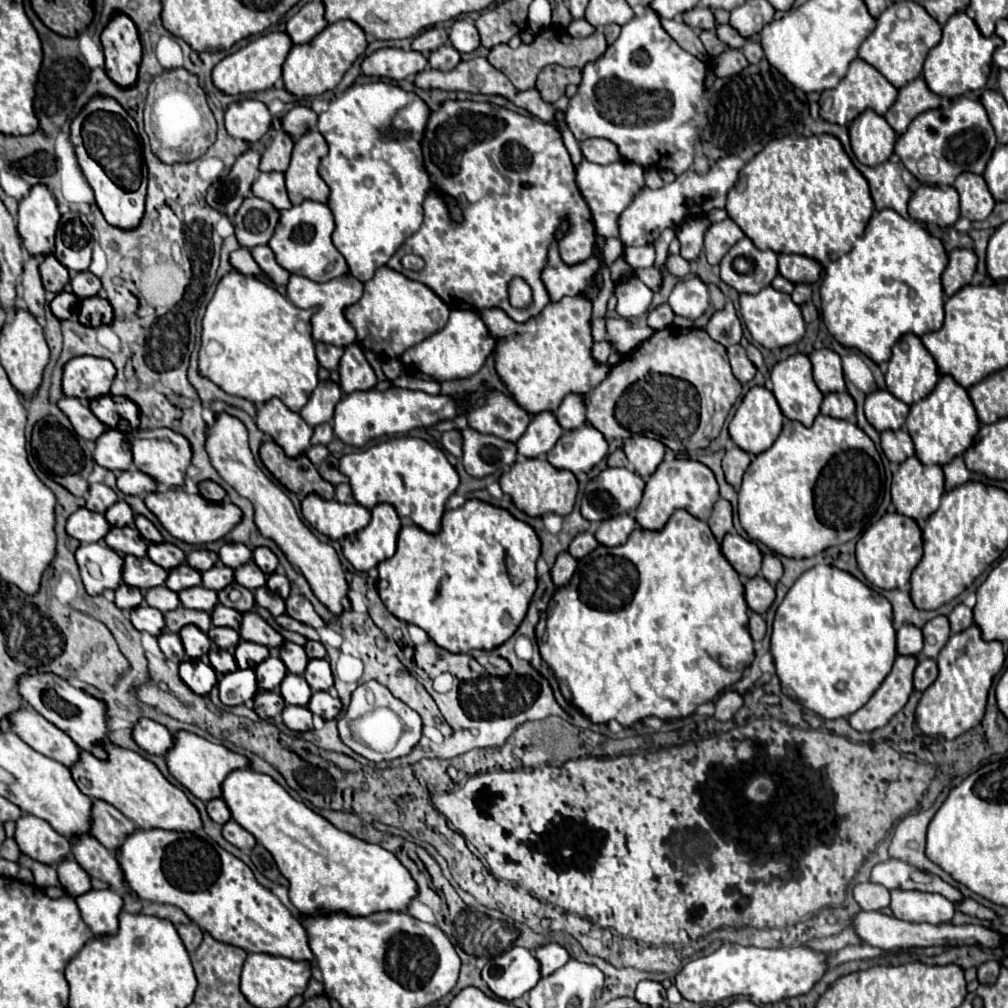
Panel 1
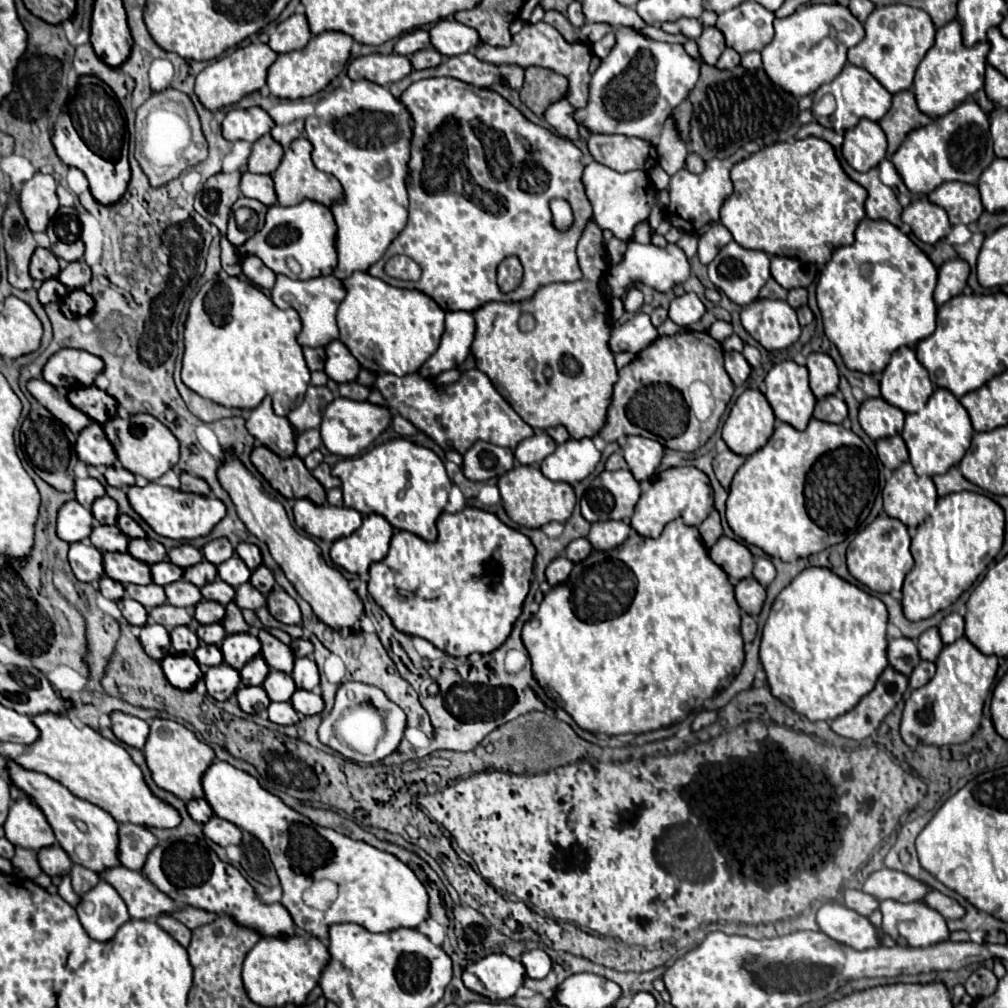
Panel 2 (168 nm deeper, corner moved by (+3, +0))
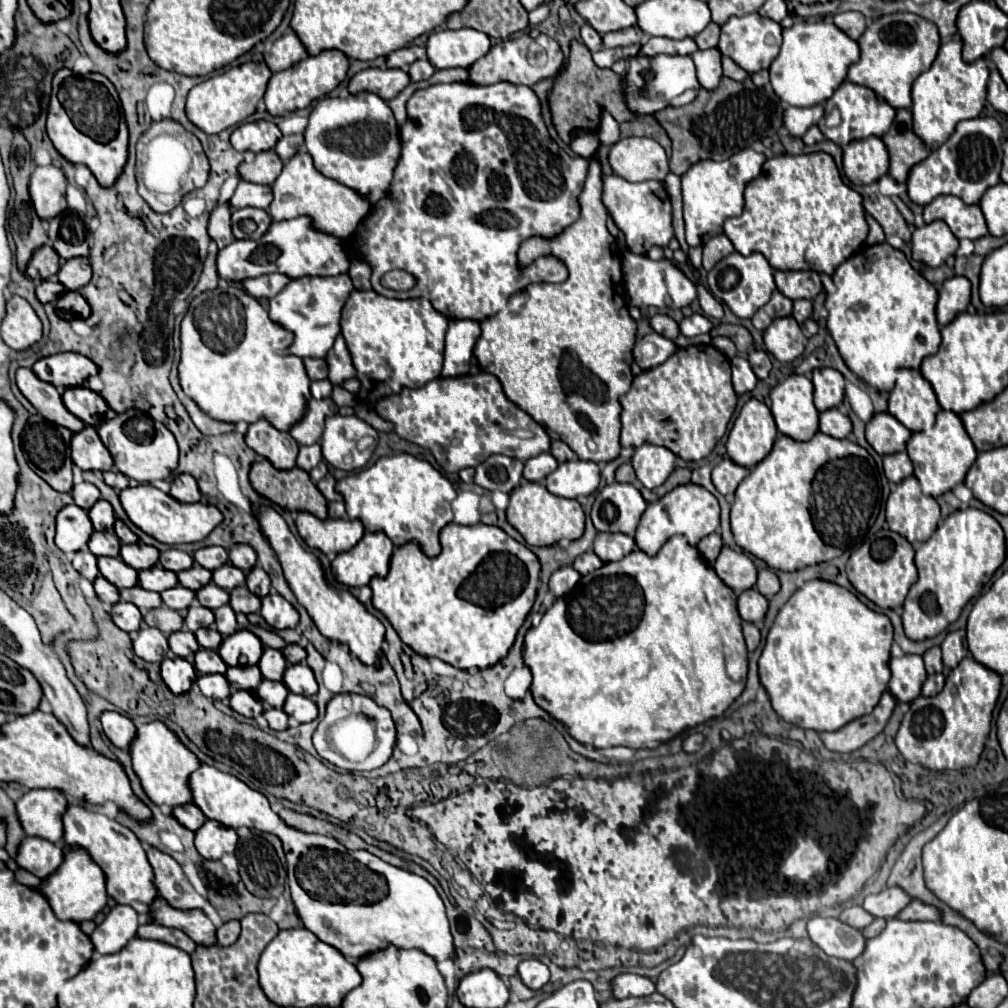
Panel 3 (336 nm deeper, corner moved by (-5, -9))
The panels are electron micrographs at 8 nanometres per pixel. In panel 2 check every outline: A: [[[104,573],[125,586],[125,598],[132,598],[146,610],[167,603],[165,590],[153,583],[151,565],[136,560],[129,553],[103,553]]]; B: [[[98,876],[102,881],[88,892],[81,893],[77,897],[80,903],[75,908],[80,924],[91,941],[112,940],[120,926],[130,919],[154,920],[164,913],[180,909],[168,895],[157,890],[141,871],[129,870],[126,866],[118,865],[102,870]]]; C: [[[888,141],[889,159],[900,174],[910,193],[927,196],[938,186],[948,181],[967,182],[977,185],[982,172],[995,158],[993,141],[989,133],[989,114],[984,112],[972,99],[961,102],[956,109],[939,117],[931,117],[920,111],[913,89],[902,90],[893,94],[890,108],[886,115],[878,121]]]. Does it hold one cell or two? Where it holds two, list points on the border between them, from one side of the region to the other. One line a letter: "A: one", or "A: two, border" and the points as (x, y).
A: two, border (152, 583), (130, 583), (125, 587)
B: two, border (102, 881), (106, 881), (119, 895), (131, 918)
C: two, border (934, 118), (925, 125), (914, 128), (898, 148), (888, 155)

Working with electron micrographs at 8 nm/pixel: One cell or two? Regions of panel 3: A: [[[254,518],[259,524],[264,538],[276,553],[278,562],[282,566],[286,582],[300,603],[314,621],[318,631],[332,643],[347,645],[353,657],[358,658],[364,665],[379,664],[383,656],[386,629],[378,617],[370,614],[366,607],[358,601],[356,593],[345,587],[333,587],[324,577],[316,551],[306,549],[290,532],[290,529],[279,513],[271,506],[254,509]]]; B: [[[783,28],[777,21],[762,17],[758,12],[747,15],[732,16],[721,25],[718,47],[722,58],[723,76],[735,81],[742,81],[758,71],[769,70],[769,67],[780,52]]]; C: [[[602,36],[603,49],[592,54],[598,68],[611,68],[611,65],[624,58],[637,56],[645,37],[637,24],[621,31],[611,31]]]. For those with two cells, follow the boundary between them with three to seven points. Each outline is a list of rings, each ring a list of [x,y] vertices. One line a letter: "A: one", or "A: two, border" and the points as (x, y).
A: one
B: two, border (723, 56), (731, 58), (749, 75)
C: two, border (639, 44), (614, 47), (603, 46)

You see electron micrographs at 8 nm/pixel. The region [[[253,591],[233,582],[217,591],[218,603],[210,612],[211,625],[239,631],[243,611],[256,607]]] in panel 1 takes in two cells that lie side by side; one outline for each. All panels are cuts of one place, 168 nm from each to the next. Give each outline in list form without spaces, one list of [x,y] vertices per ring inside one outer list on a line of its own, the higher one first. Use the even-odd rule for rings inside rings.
[[[233,582],[217,591],[218,604],[223,604],[227,608],[233,608],[233,610],[243,613],[243,611],[249,611],[256,607],[252,594],[253,591]]]
[[[217,603],[212,612],[210,612],[210,616],[212,626],[228,627],[239,631],[242,613],[237,612],[237,610]]]

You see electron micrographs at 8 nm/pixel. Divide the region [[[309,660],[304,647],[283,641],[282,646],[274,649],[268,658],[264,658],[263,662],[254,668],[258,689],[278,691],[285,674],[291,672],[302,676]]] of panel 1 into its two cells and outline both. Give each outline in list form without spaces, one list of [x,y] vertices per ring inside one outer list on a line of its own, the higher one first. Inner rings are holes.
[[[283,641],[283,645],[274,649],[273,654],[283,662],[288,672],[302,676],[304,674],[308,656],[305,655],[304,647],[301,647],[293,642]]]
[[[273,653],[268,658],[264,658],[254,671],[258,689],[267,691],[278,691],[281,680],[288,672],[283,662],[280,662],[280,659]]]

